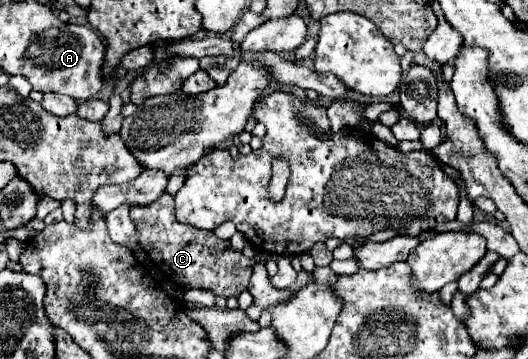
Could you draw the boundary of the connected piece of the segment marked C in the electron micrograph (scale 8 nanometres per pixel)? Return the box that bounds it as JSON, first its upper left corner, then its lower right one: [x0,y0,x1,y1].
[132,194,252,296]

